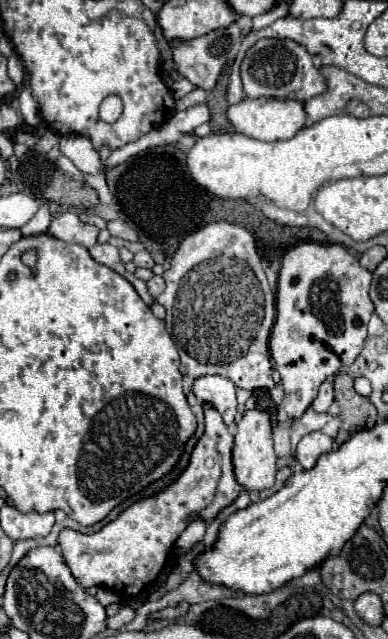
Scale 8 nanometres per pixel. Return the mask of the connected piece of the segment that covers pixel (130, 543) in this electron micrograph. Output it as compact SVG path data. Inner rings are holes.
M204 404L204 420L206 420L206 430L196 442L188 466L176 478L176 482L172 482L170 486L166 486L154 496L134 502L132 506L122 510L118 518L108 522L96 534L80 534L70 528L64 528L60 532L58 546L62 550L62 556L72 576L82 588L106 586L122 598L137 596L146 584L150 584L160 574L172 544L186 528L186 524L192 518L196 518L198 512L214 500L214 492L222 476L222 460L230 460L234 436L228 432L222 416L212 404ZM118 552L128 552L128 558L124 558L124 554L118 558ZM134 556L148 556L152 564L144 564L144 560L140 558L134 564Z

